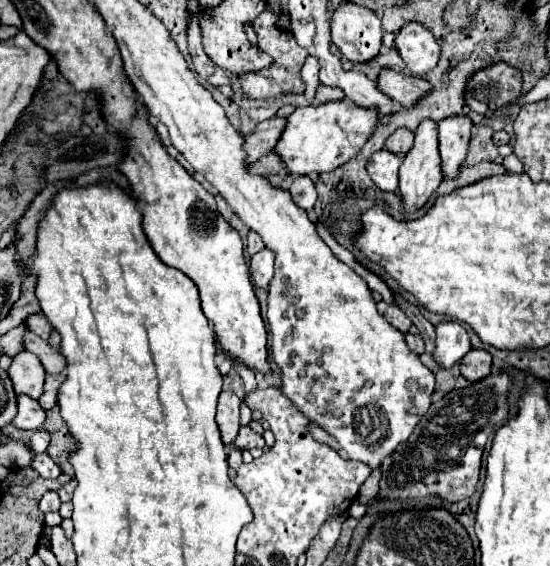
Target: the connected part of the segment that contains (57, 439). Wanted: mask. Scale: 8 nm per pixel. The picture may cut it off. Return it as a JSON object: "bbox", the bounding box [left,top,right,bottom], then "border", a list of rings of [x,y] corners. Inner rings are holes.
{"bbox":[48,426,74,478],"border":[[[64,426],[62,430],[58,430],[58,432],[52,434],[52,442],[50,442],[50,446],[48,446],[48,454],[50,454],[50,458],[60,466],[60,470],[62,470],[64,474],[68,474],[70,478],[74,478],[72,464],[68,462],[70,444],[72,444],[72,440],[70,440],[70,436],[68,436],[68,428]]]}

